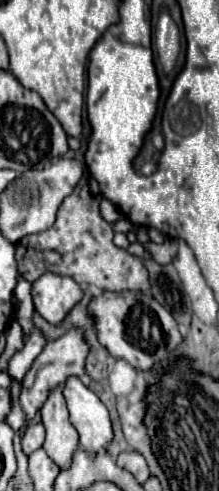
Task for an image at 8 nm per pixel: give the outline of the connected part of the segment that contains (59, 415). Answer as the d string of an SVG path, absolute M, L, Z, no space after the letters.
M61 385L51 391L49 399L41 407L41 419L47 429L43 449L59 465L59 469L69 467L73 453L79 447L79 435L69 421L69 413L65 407Z

